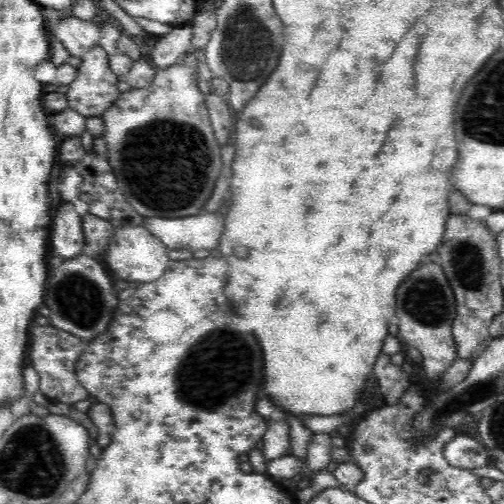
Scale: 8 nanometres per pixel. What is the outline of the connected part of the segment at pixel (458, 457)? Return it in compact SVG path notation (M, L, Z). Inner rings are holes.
M464 434L457 435L445 445L443 456L450 465L469 471L488 467L493 460L482 443Z

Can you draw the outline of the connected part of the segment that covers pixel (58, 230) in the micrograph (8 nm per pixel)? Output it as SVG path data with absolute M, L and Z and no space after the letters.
M71 202L60 203L52 224L50 240L54 252L64 260L72 259L86 251L82 216L76 212Z

